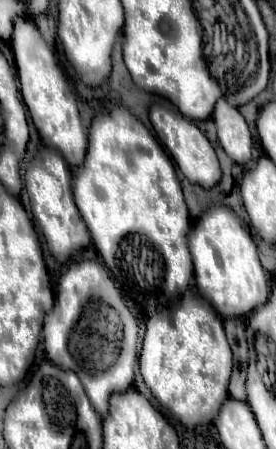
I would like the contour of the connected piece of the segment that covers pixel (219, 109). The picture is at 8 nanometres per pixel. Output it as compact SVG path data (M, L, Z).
M221 99L215 107L213 121L217 125L219 143L225 149L225 153L235 163L247 163L251 159L253 139L251 139L251 131L247 127L243 115Z

